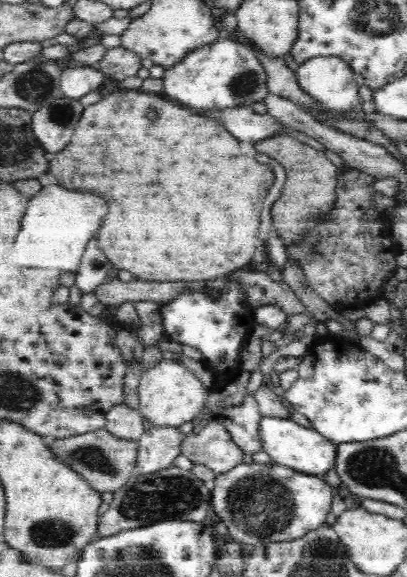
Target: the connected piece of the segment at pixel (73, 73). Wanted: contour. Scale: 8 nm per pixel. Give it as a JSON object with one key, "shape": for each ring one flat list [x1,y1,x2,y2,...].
{"shape":[[92,66,66,68,60,76,60,87,64,97,79,100,91,91,99,90,104,75]]}

